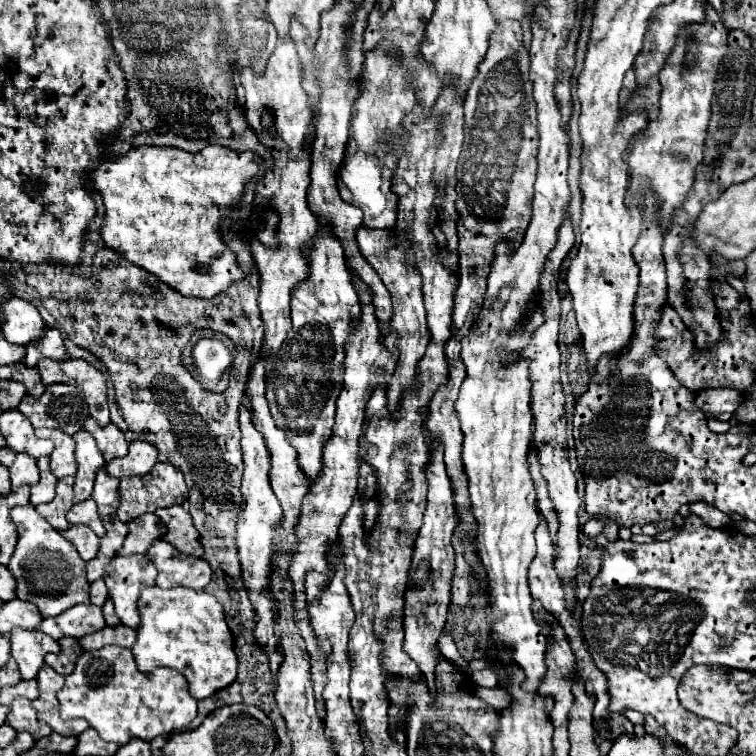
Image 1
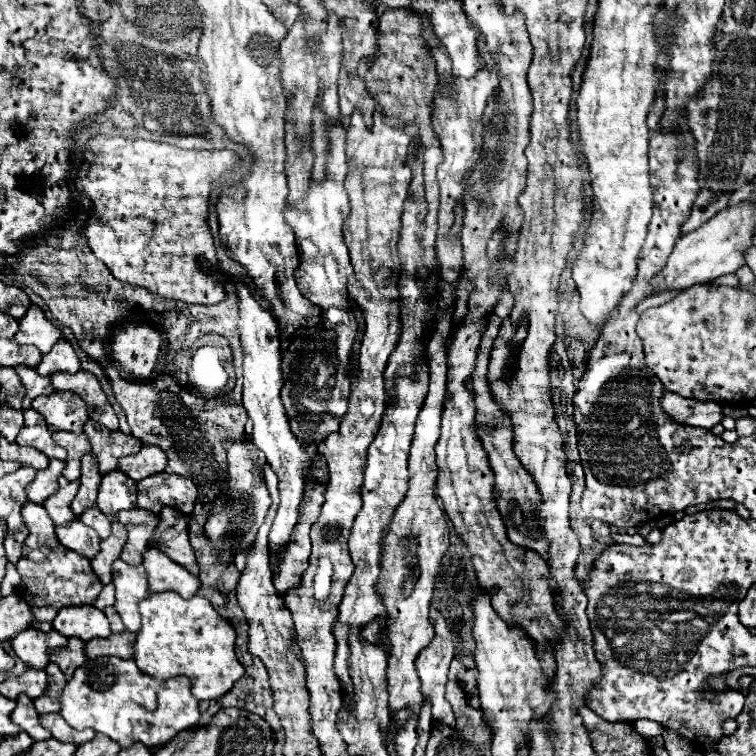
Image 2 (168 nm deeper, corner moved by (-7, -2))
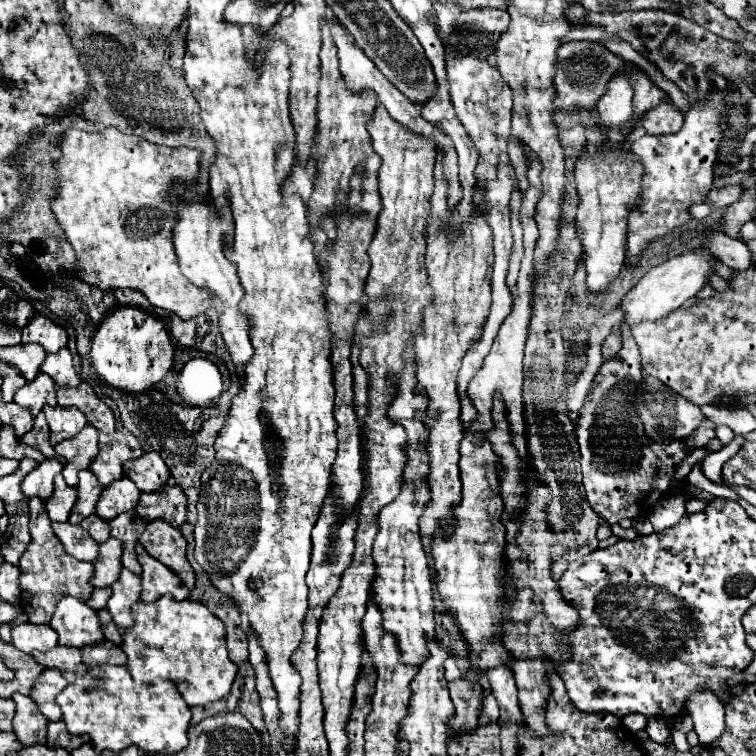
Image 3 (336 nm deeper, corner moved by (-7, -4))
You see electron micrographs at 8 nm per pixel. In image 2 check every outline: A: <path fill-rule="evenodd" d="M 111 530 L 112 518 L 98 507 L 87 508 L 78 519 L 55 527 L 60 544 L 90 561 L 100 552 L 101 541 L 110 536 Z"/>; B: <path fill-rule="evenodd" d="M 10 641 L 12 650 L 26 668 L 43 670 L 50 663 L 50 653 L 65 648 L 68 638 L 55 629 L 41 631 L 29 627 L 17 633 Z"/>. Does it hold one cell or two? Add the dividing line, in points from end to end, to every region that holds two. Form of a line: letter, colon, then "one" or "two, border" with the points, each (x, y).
A: two, border (78, 520), (89, 526), (101, 540)
B: one

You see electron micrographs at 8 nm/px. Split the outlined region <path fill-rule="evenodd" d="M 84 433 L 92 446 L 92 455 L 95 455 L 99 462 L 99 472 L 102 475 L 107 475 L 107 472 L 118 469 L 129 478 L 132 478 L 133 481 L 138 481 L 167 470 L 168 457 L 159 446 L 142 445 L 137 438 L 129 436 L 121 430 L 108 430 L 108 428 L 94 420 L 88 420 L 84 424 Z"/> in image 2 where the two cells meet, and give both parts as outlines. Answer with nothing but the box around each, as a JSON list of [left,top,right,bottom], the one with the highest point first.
[[84,420,142,475],[118,445,168,481]]

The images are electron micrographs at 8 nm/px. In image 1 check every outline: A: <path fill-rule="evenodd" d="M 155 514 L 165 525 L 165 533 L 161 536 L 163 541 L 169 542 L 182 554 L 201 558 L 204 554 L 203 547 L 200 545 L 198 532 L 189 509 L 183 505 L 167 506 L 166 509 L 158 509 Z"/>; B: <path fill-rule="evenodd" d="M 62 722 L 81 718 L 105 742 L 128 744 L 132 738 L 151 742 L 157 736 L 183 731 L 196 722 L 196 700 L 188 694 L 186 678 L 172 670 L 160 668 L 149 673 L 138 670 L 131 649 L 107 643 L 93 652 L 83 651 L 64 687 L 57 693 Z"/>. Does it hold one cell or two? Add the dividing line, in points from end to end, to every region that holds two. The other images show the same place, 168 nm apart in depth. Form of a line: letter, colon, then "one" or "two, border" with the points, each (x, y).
A: one
B: one

